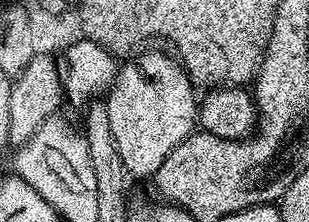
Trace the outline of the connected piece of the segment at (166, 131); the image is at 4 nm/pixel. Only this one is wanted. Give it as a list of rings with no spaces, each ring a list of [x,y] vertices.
[[[141,51],[133,64],[119,69],[116,83],[106,96],[110,114],[110,131],[114,133],[114,142],[118,142],[118,154],[122,154],[122,166],[129,177],[155,177],[158,166],[166,162],[170,150],[191,136],[198,124],[198,96],[195,96],[192,79],[185,72],[179,59],[167,56],[164,52]]]

